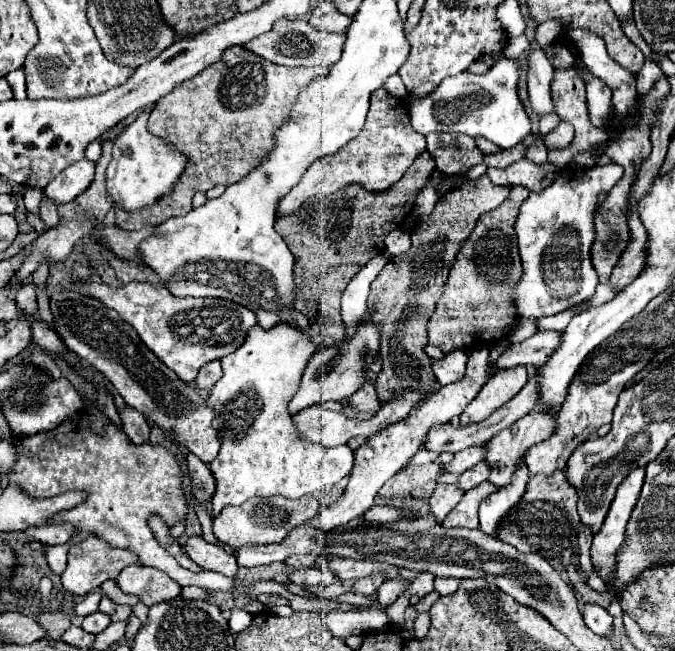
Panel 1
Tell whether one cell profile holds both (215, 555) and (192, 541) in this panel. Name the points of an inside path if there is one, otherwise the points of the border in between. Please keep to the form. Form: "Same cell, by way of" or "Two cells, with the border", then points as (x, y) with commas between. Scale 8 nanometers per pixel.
Same cell, by way of (205, 547)

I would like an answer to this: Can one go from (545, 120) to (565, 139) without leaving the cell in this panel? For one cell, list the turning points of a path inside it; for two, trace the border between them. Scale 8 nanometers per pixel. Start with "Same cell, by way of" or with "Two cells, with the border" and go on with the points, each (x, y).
Two cells, with the border (542, 137), (545, 137), (547, 134), (549, 134), (549, 132), (552, 132), (562, 121)

